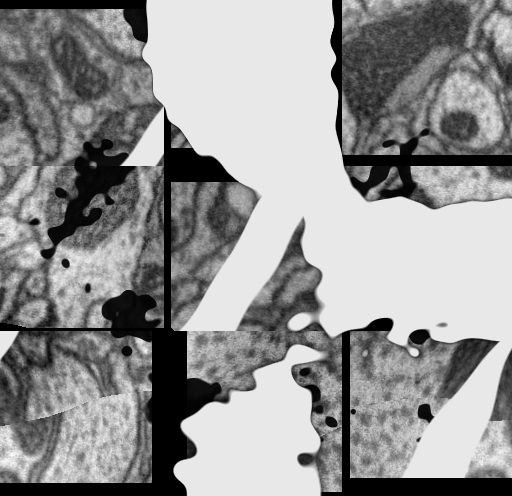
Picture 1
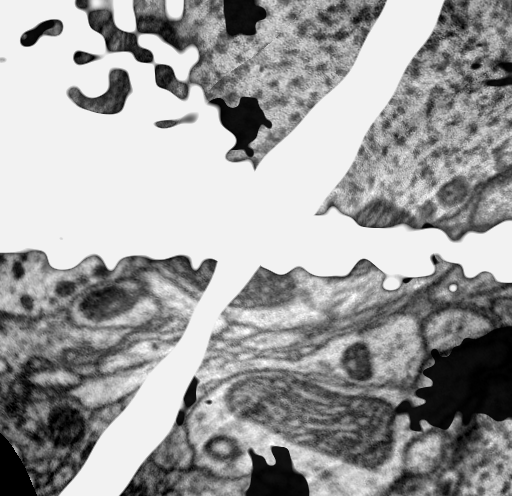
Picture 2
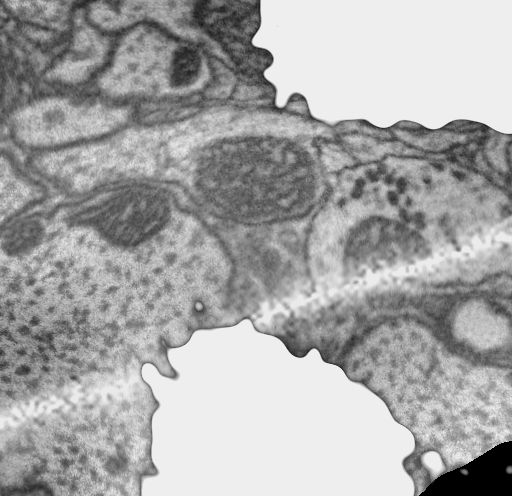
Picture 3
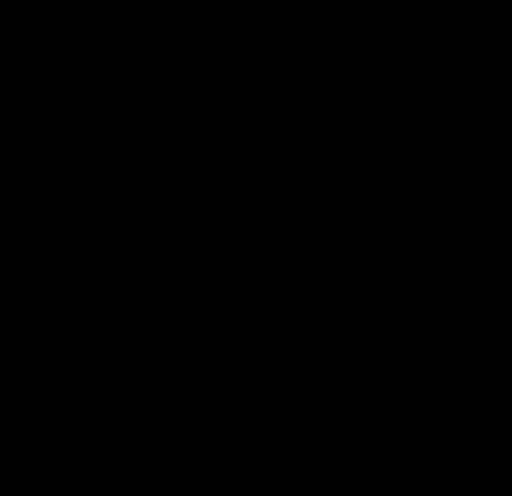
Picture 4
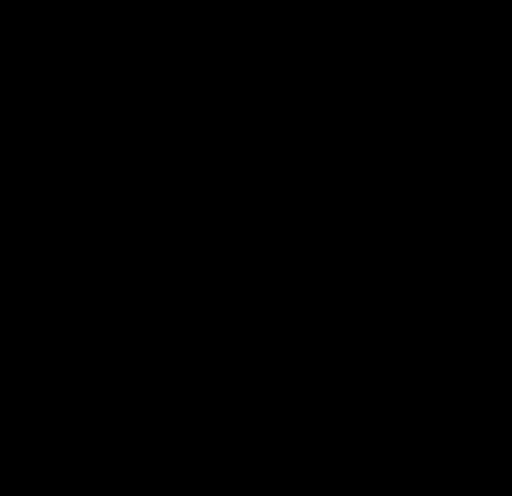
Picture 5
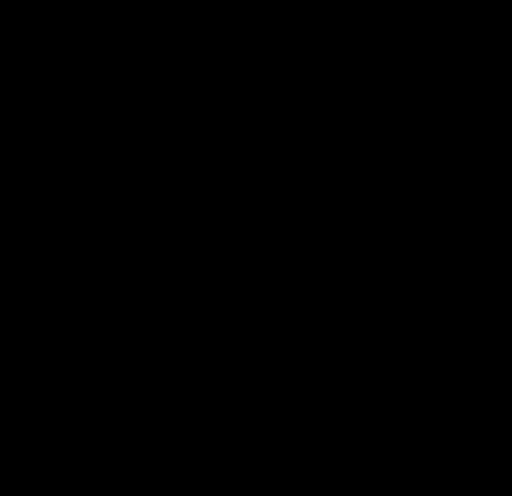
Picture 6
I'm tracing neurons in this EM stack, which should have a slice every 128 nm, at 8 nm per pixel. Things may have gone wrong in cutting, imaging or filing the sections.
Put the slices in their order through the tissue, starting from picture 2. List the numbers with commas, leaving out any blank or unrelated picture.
2, 3, 1

